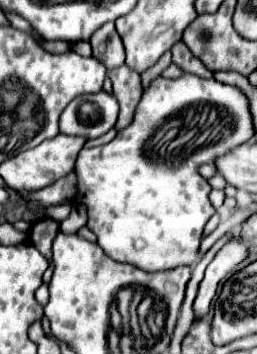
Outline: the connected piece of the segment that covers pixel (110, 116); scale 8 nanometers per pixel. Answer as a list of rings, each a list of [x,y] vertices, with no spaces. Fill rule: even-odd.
[[[111,93],[79,95],[61,113],[59,129],[65,135],[85,135],[89,139],[107,133],[119,115],[119,103]]]

